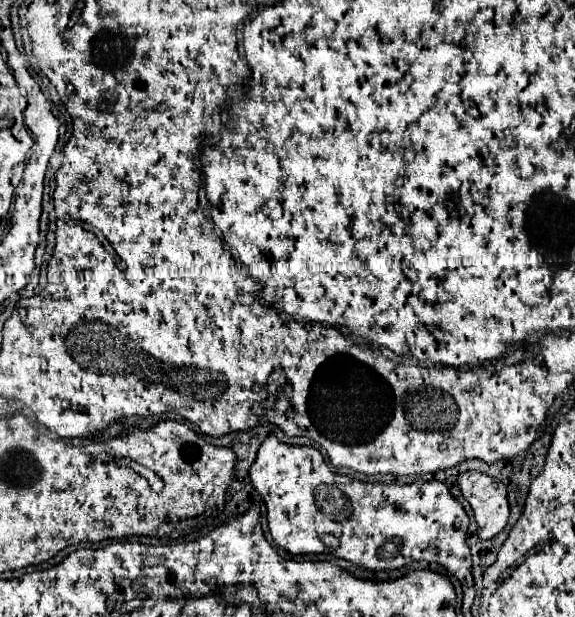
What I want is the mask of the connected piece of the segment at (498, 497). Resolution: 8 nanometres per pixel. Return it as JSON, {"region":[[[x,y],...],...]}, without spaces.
{"region":[[[478,471],[462,473],[458,477],[458,485],[464,499],[474,511],[478,523],[478,537],[492,539],[494,535],[498,535],[506,527],[510,517],[506,485]]]}

